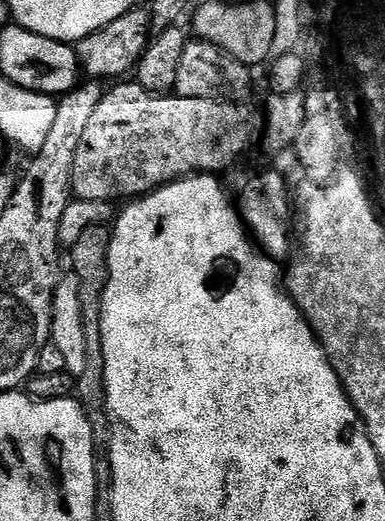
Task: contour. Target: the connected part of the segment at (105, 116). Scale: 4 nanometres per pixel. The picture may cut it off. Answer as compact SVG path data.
M134 80L111 86L114 87L107 89L100 104L96 104L96 112L92 112L92 118L84 127L80 148L76 148L76 158L70 173L70 189L73 197L80 200L112 203L117 203L118 198L137 200L143 194L150 194L158 187L177 182L180 178L196 174L221 175L221 170L232 169L245 156L254 138L262 138L264 134L261 112L254 110L250 114L249 108L242 106L246 104L229 104L224 100L210 98L163 96L145 90Z

